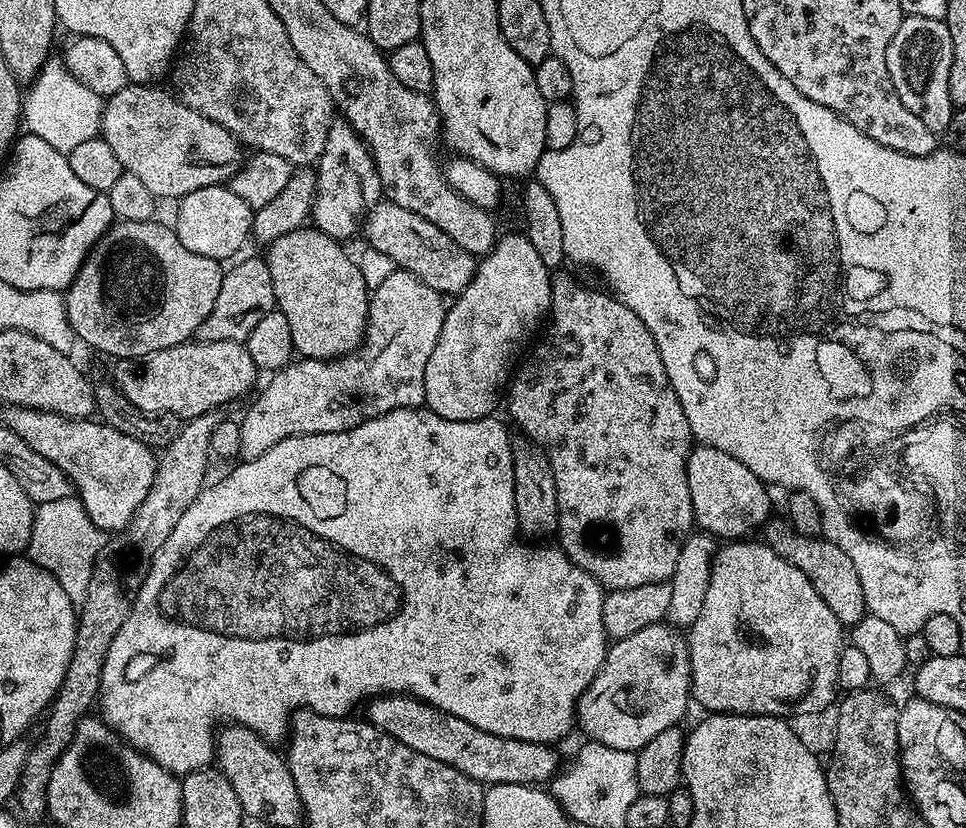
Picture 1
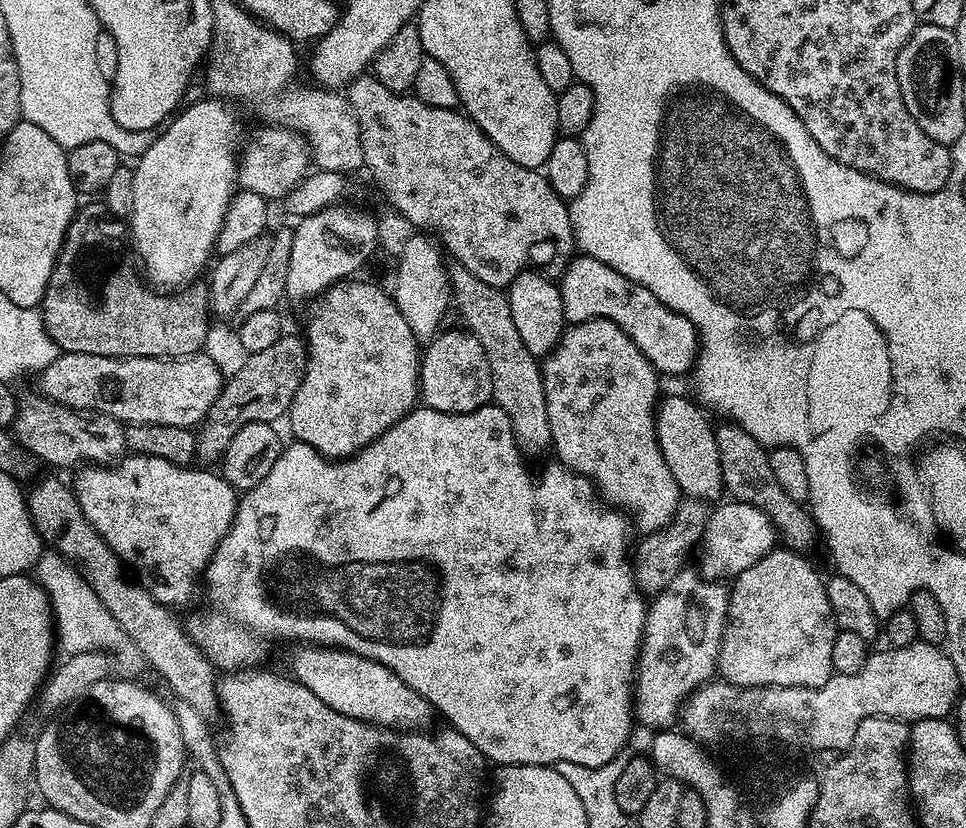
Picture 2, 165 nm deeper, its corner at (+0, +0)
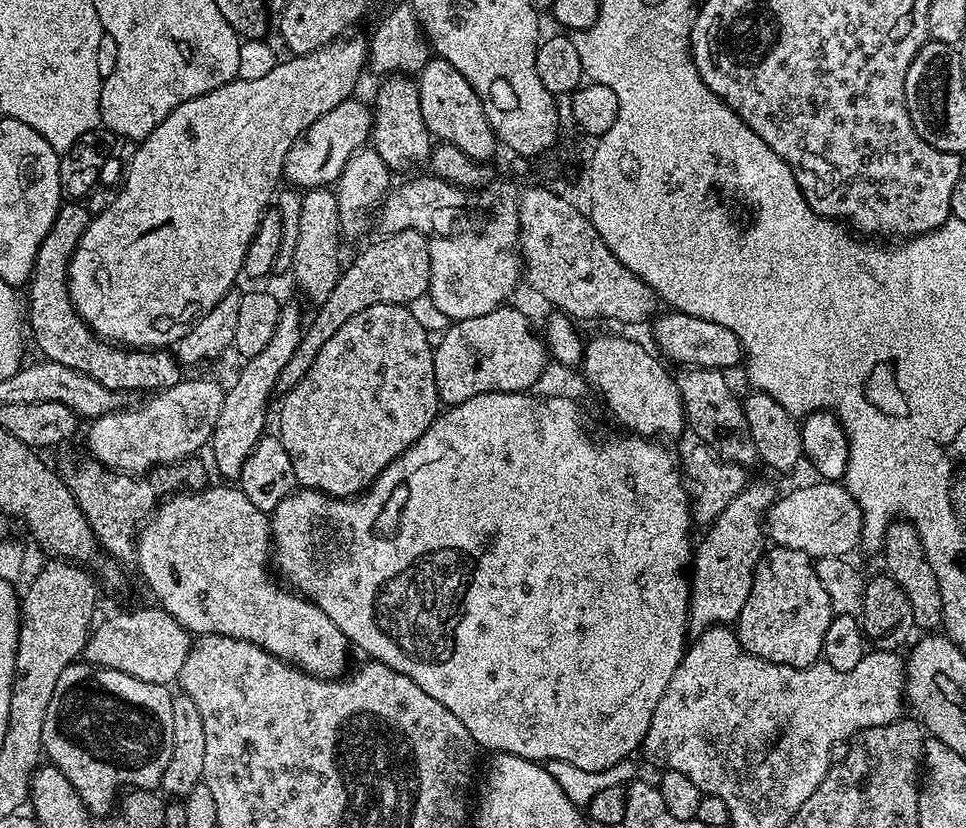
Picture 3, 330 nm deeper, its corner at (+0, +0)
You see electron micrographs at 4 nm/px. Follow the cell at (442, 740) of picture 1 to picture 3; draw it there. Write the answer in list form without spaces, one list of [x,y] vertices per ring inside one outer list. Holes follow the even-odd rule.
[[[209,486],[201,492],[169,495],[165,499],[168,501],[165,504],[163,501],[141,527],[136,538],[135,561],[149,590],[156,595],[155,603],[165,608],[189,634],[245,640],[319,680],[341,679],[349,671],[348,639],[308,597],[277,583],[270,571],[274,541],[269,517],[246,498],[240,487],[224,487],[228,488]]]

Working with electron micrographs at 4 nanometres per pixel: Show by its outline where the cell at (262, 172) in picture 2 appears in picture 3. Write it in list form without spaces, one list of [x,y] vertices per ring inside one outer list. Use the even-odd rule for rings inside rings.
[[[357,98],[344,100],[334,110],[322,114],[304,132],[301,139],[290,146],[290,154],[284,163],[283,179],[297,190],[328,188],[340,179],[346,162],[353,154],[369,143],[372,134],[371,107]]]

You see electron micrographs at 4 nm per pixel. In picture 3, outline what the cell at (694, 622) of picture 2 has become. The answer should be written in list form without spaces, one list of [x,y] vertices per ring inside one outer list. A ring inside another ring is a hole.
[[[760,480],[749,483],[718,514],[718,518],[710,525],[707,525],[704,537],[699,537],[694,548],[694,555],[690,565],[690,595],[688,597],[688,630],[689,633],[699,634],[707,628],[717,626],[732,626],[742,614],[742,606],[746,606],[746,598],[750,598],[750,590],[754,582],[756,567],[760,557],[766,551],[766,513],[772,504],[778,499],[778,491],[772,484]]]

